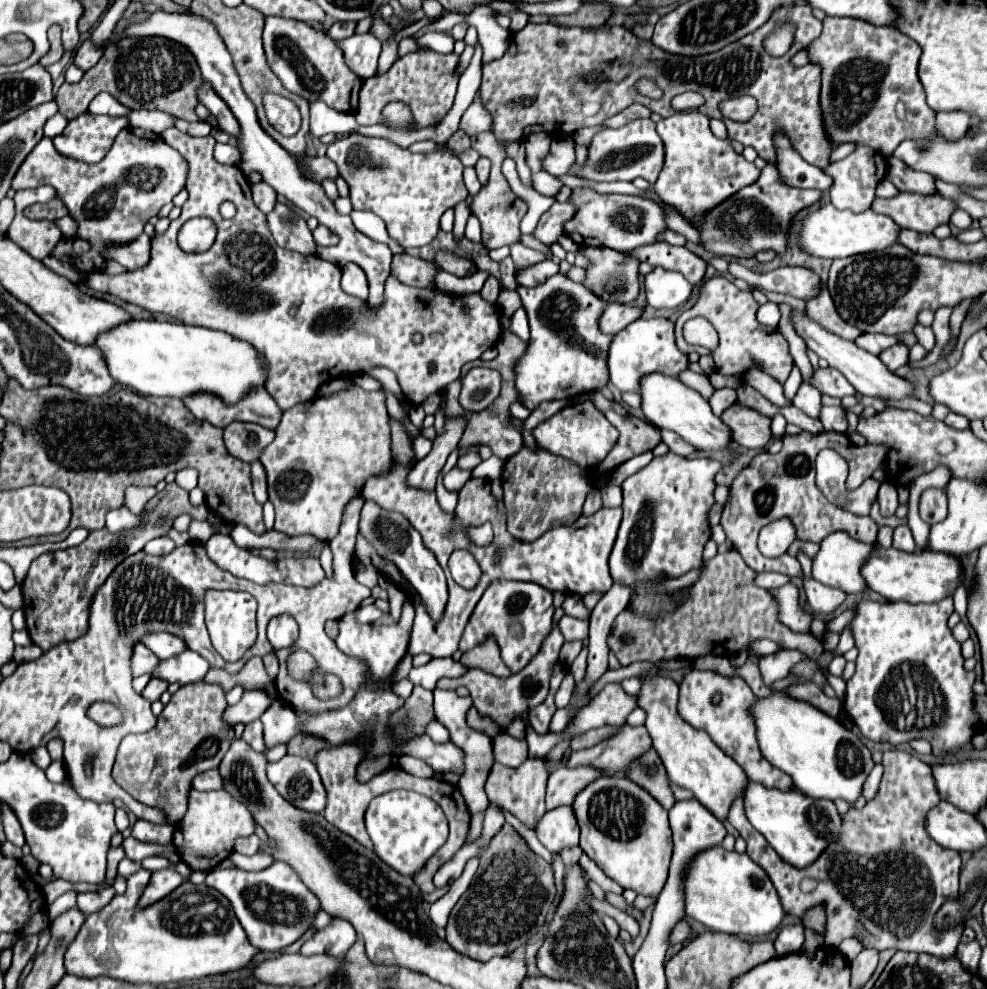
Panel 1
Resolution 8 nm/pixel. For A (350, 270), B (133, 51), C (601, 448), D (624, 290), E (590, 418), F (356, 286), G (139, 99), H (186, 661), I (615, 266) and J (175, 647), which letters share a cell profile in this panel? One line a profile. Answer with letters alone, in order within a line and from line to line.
A F
B G
C E
D I
H
J

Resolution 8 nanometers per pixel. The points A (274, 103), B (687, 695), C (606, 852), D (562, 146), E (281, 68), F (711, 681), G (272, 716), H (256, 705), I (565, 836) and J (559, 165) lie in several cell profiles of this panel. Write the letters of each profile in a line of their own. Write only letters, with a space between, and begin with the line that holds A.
A
B F
C
D J
E
G
H
I

